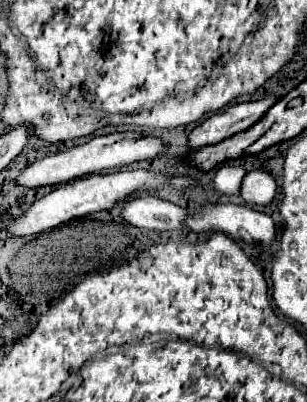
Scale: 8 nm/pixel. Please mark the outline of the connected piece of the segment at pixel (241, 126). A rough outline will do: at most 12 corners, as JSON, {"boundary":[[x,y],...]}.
{"boundary":[[272,95],[214,113],[188,135],[190,149],[246,131],[276,103]]}

